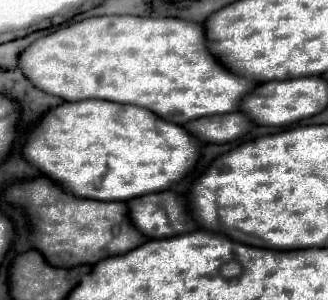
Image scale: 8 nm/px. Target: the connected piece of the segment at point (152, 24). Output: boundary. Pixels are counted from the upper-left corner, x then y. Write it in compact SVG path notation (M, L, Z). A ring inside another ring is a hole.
M99 16L87 18L47 36L41 36L19 54L19 68L23 76L39 90L53 94L67 102L85 98L109 100L119 104L133 104L151 110L163 120L183 126L187 120L199 116L213 116L223 112L237 112L239 100L255 88L255 82L233 76L207 50L205 30L201 24L179 18L139 18L139 16Z

